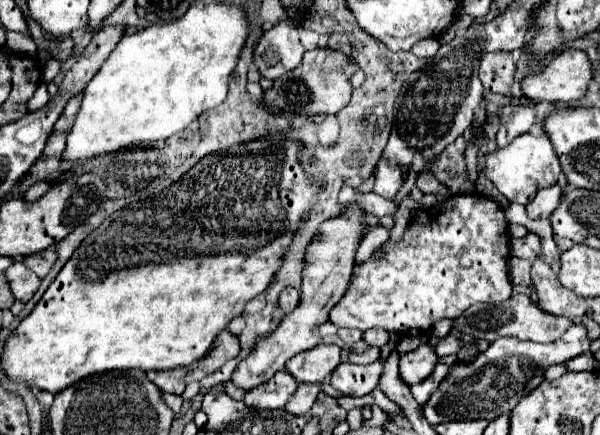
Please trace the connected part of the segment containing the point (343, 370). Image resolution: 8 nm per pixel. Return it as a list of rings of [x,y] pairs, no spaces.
[[[380,361],[370,363],[370,365],[340,363],[336,371],[332,371],[330,375],[330,385],[342,395],[364,397],[376,389],[380,375],[382,375]]]

